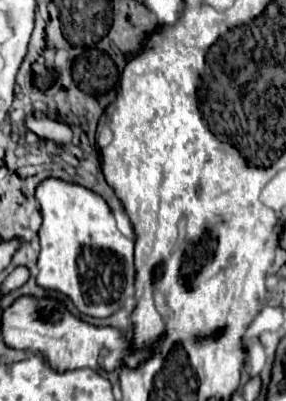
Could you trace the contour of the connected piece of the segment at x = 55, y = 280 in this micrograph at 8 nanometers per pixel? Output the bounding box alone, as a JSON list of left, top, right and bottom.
[35,179,135,317]

